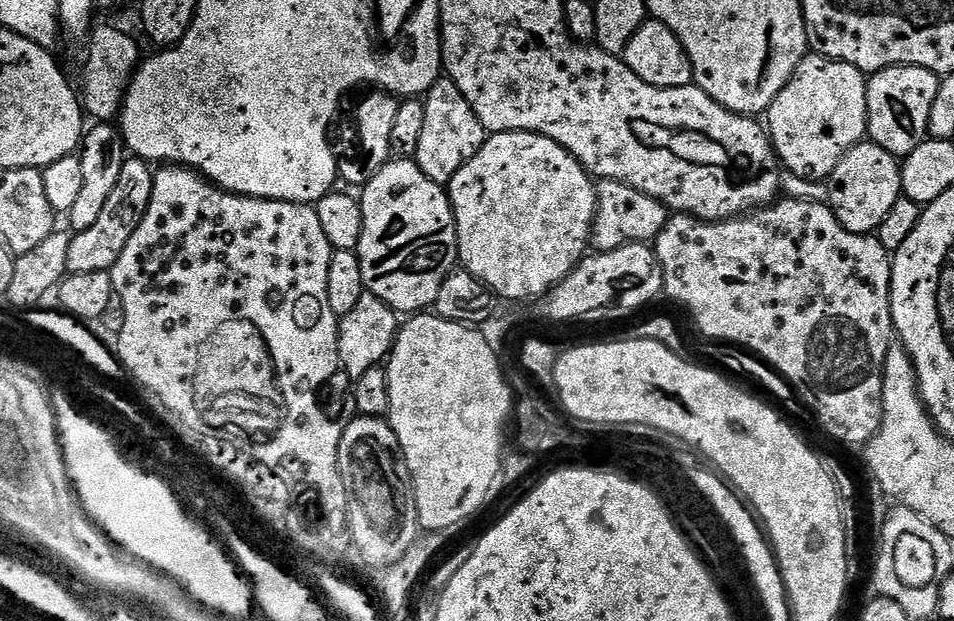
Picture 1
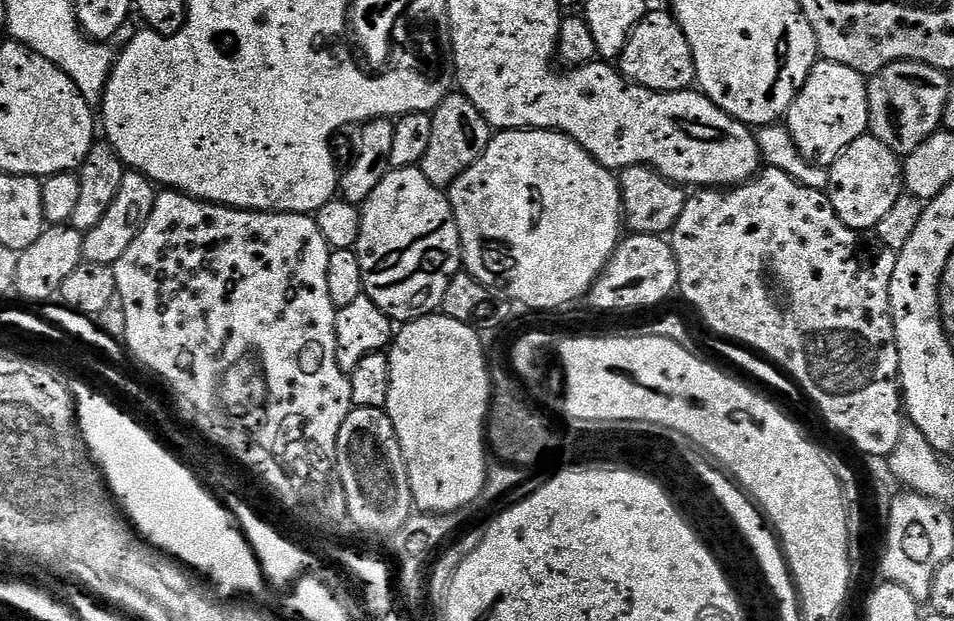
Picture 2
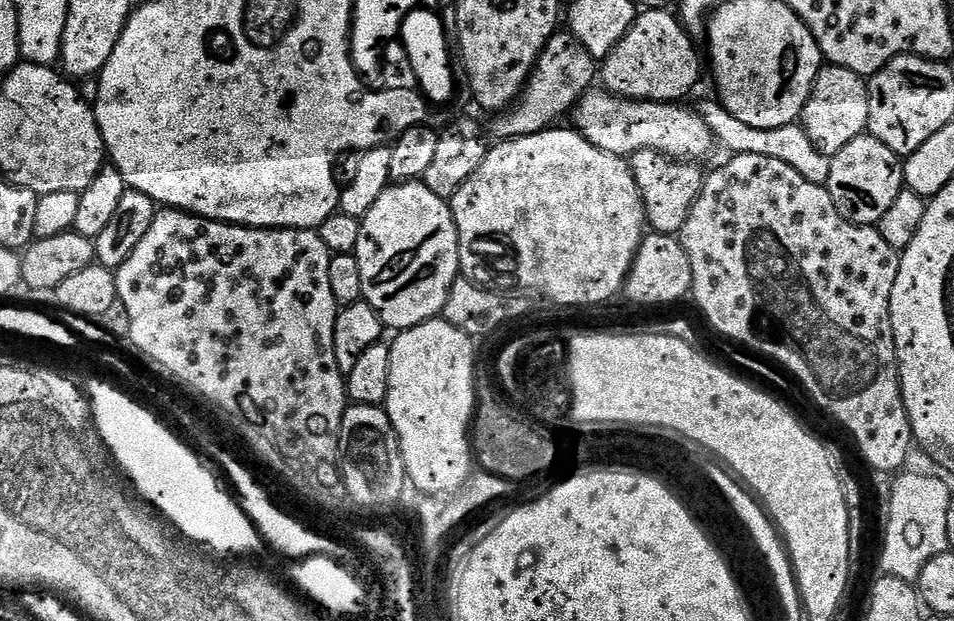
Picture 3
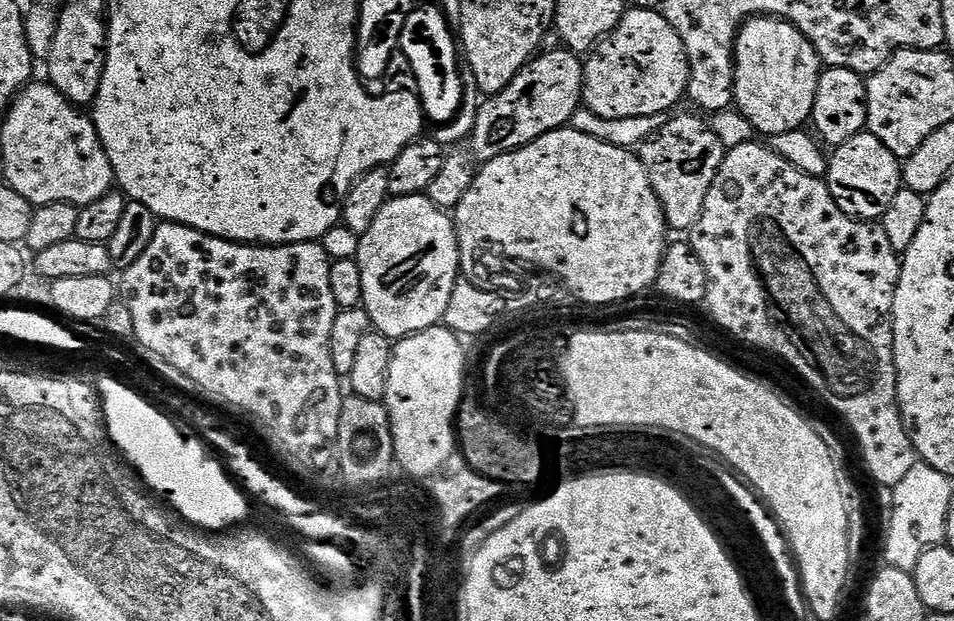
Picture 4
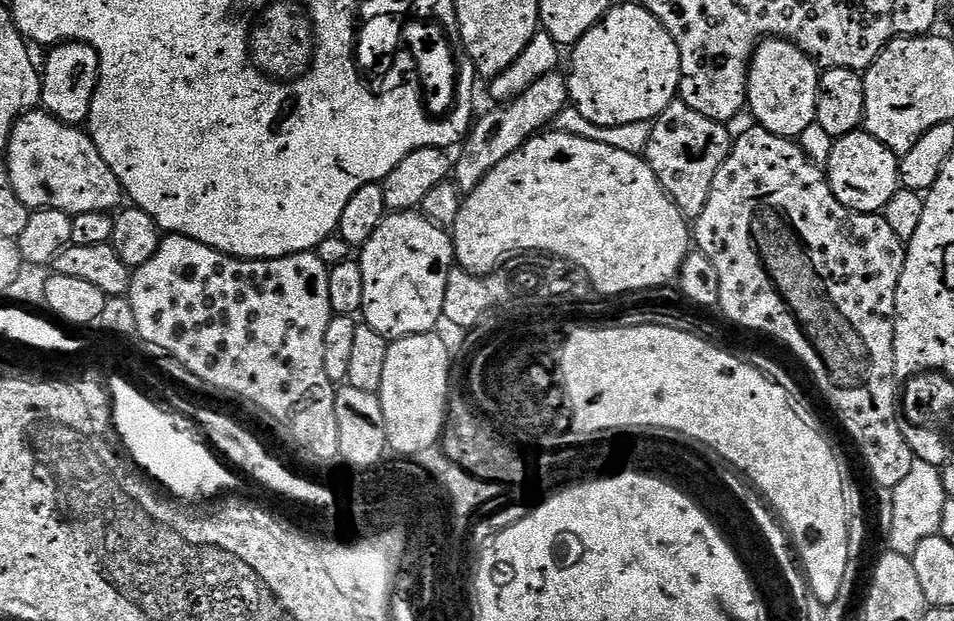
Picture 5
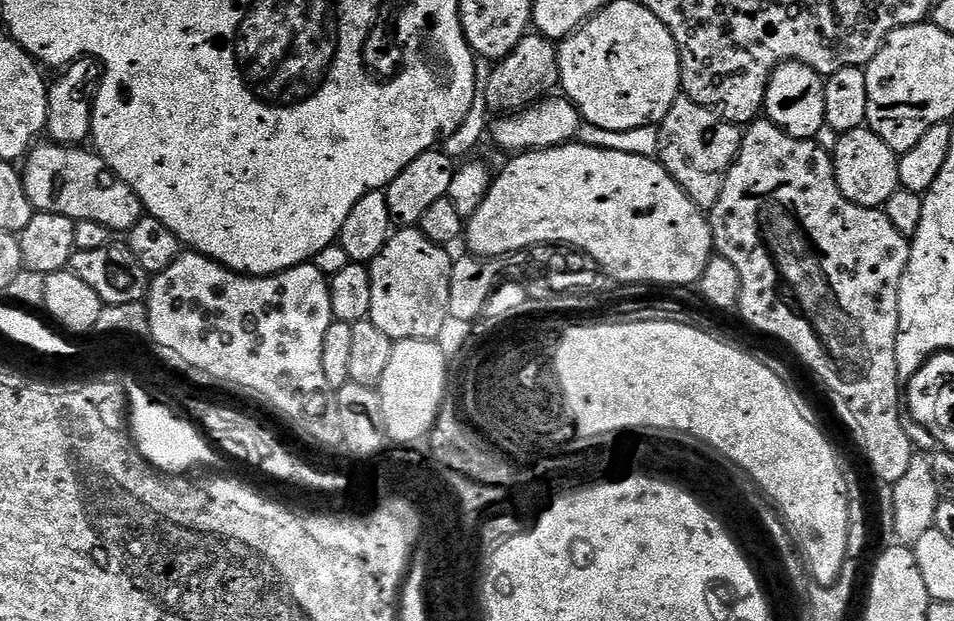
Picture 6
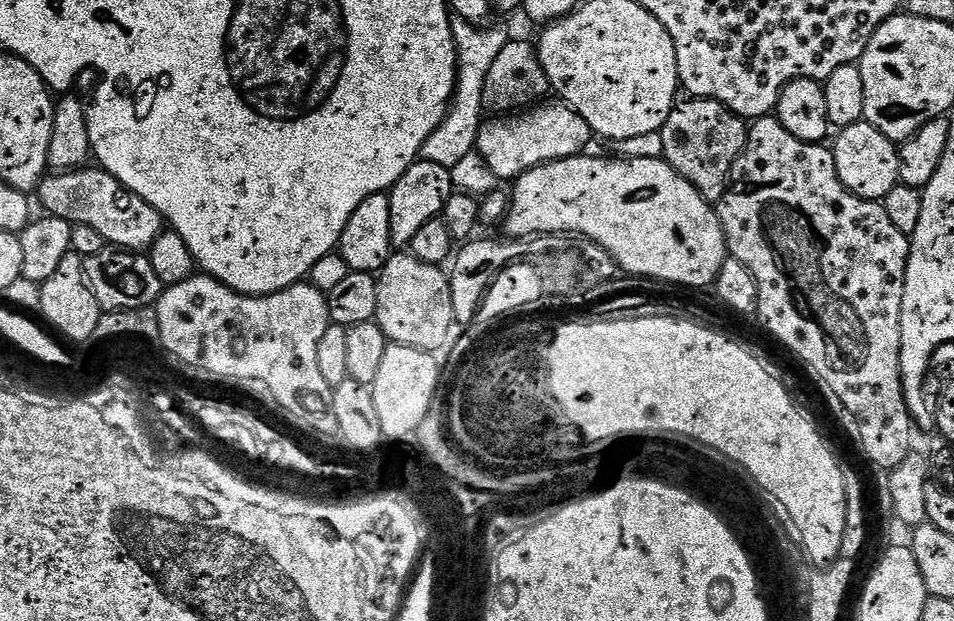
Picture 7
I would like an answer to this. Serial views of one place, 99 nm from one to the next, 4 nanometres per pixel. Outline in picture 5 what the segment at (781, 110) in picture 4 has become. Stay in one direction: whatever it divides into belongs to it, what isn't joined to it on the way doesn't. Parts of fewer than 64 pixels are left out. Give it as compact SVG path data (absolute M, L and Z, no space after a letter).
M765 38L756 46L748 70L748 108L759 127L770 130L770 134L800 138L800 135L816 124L816 95L820 89L820 73L812 57L807 56L796 44L783 38Z

